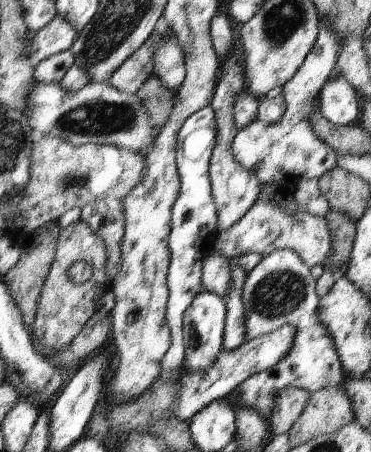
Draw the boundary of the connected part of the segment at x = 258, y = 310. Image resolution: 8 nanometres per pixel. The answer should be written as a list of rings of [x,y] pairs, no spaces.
[[[291,248],[272,251],[251,270],[243,286],[243,306],[247,310],[247,339],[276,331],[285,324],[297,329],[296,343],[299,342],[299,330],[307,322],[313,322],[319,314],[319,302],[315,294],[315,278],[309,274],[301,258]]]

